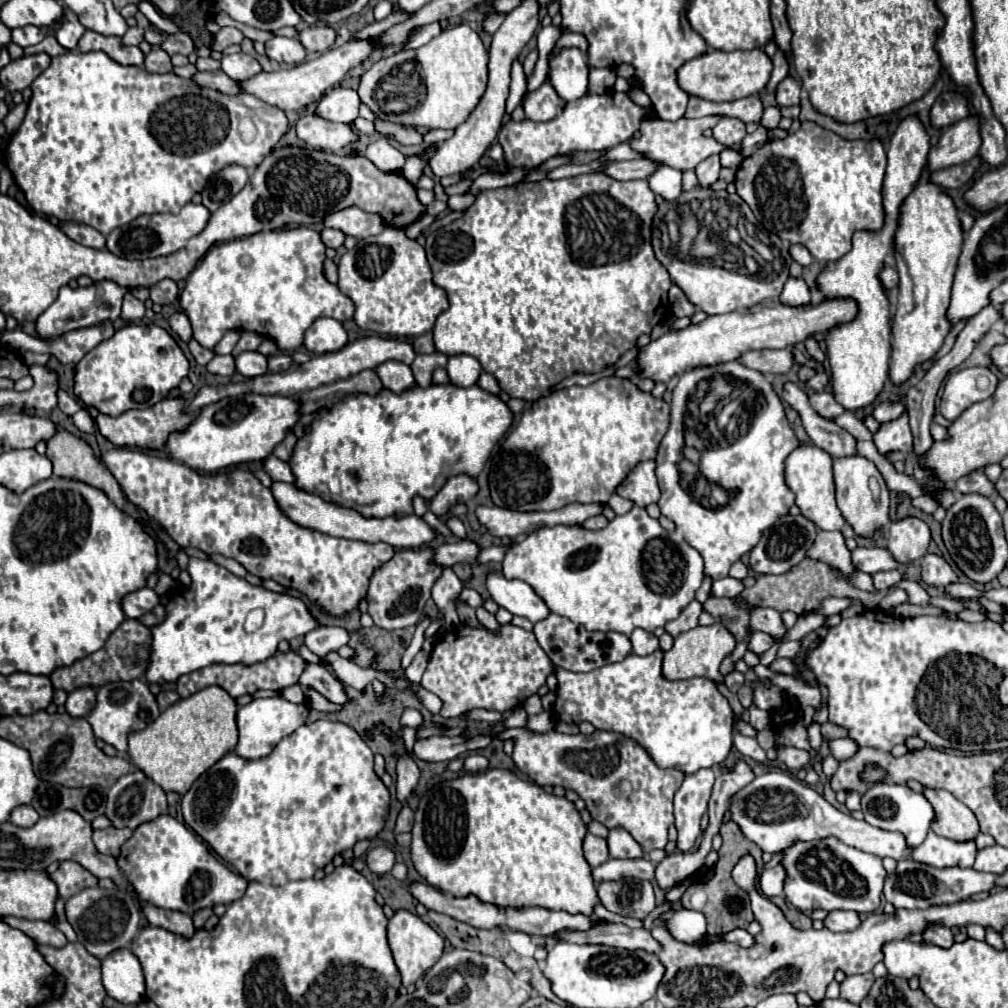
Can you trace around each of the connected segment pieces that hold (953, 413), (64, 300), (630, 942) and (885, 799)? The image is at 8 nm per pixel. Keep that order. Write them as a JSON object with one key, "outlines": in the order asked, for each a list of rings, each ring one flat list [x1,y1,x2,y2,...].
{"outlines":[[[968,367,952,373,944,385,940,413,954,421,972,403,992,397,998,383,998,377,988,367]],[[102,281,102,283,94,283,90,287,78,287,78,289,70,289,66,285,60,289,58,299,36,319,36,331,42,339,56,339,72,329,92,327,92,325,100,325,104,321,116,321,120,317,124,293,126,293,126,289,112,281]],[[612,923,612,925,596,925,590,931,576,931,576,933,562,933,558,937,550,937,546,943,552,947,556,939,574,941,574,943,598,943,608,947,620,947,628,951,644,949,646,953,658,953,660,941,656,941,648,929,630,929,624,923]],[[894,783,870,785,860,799,860,811,864,813,866,823,884,831,900,831,908,839,908,845,912,847,918,847,926,839,926,833,934,819,934,809,922,793,916,793,906,785,894,785]]]}

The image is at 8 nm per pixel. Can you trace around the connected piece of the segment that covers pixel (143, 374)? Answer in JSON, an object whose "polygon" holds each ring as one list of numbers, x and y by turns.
{"polygon":[[126,325,80,359,74,373,74,395,84,405,116,417,128,409,146,409,166,399,188,375,188,367,188,359,168,331,158,325]]}

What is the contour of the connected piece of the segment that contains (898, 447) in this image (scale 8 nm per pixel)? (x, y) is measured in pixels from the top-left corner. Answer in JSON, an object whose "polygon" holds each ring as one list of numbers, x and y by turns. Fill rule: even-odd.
{"polygon":[[904,411,894,421,882,423,872,439,874,439,874,445,878,447,878,453,884,457,888,457,894,451,912,453,912,433,908,425,908,411]]}

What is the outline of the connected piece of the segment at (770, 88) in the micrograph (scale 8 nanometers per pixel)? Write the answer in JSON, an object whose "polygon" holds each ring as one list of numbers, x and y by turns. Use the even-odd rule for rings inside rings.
{"polygon":[[780,51,774,55,772,63,774,63,774,71,772,71,772,77,770,77,770,81,768,81,768,85,764,87,762,93,774,93,776,87,780,85,780,81,784,77,788,77,788,63,786,63,786,59,784,59,784,55]]}

